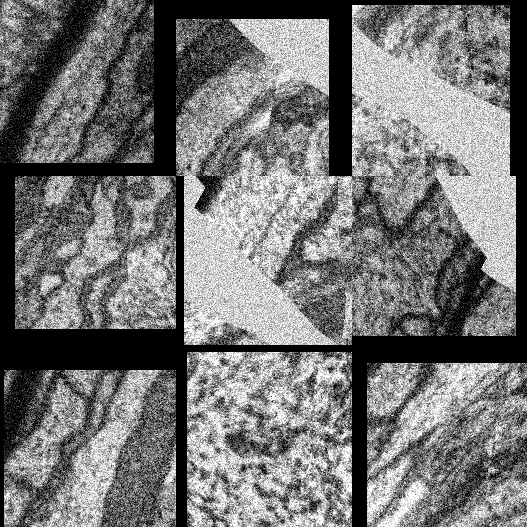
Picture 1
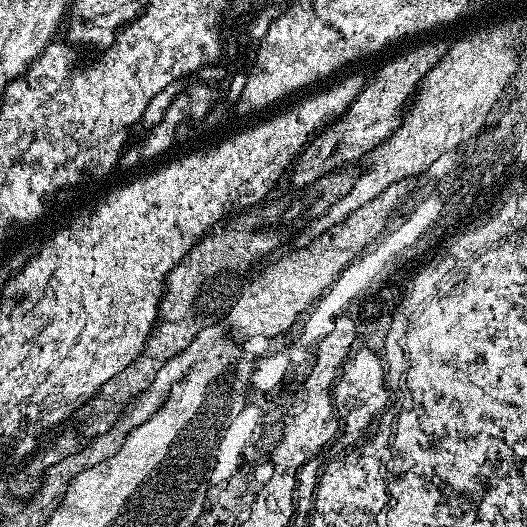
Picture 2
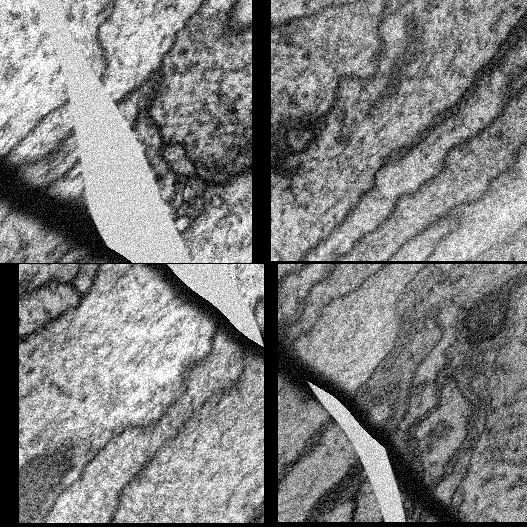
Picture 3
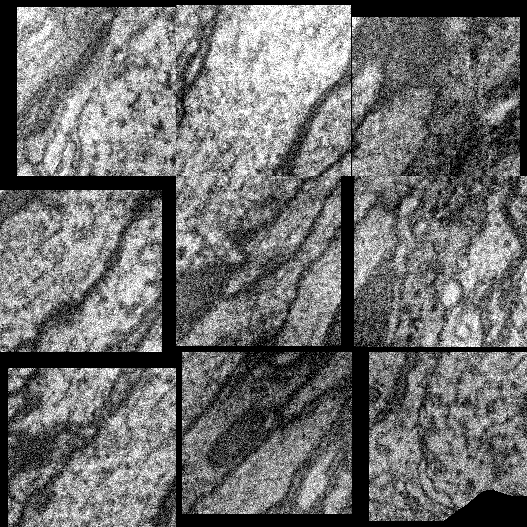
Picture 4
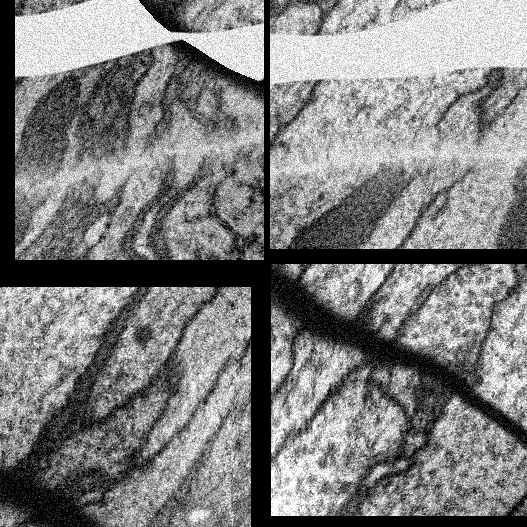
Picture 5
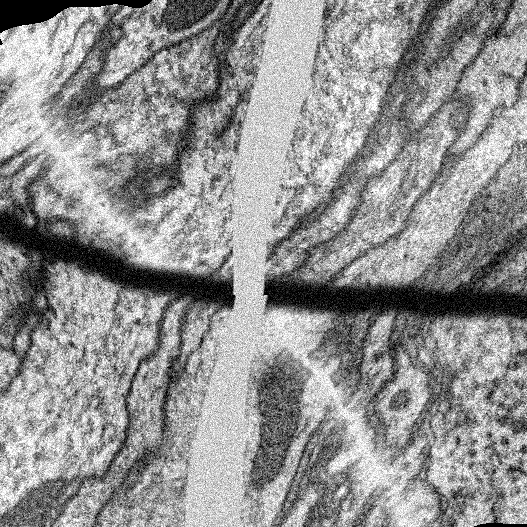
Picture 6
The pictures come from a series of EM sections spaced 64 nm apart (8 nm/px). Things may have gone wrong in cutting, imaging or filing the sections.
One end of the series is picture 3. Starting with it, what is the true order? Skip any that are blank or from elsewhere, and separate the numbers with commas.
3, 6, 5, 1, 2, 4

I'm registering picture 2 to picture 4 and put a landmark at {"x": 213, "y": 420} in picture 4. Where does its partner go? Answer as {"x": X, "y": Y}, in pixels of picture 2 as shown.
{"x": 185, "y": 274}

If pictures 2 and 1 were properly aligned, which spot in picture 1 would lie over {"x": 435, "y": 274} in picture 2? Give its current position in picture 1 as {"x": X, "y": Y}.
{"x": 400, "y": 23}

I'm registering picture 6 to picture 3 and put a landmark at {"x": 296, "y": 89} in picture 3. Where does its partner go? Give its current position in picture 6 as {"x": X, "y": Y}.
{"x": 156, "y": 132}

